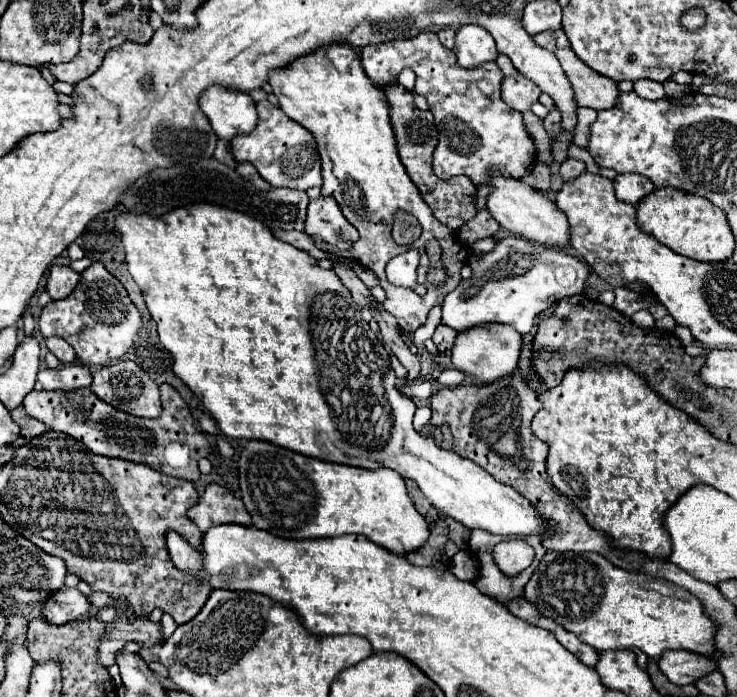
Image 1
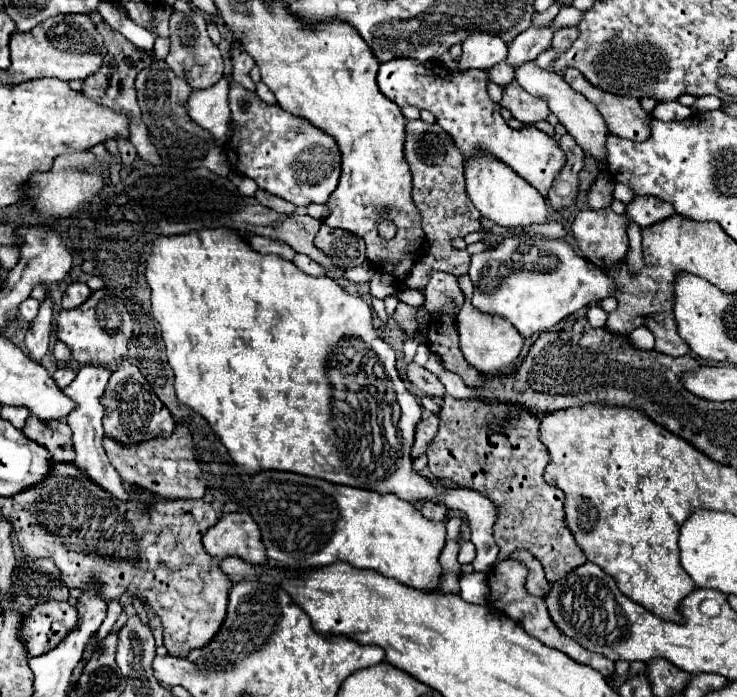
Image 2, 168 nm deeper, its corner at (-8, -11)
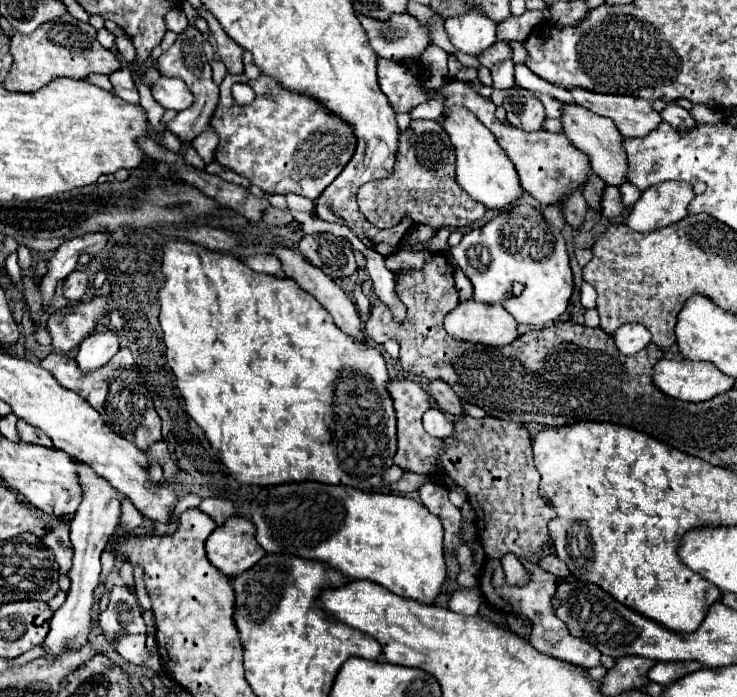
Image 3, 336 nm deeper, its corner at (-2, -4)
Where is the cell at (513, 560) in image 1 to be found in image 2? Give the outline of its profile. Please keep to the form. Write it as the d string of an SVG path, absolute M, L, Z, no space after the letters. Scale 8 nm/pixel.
M512 558L502 560L502 562L496 562L494 568L492 568L492 572L490 572L490 576L488 576L488 584L490 584L490 604L492 604L498 612L502 612L502 614L506 614L508 618L516 620L518 624L522 624L522 628L524 628L530 636L538 638L538 640L544 642L546 646L556 648L556 650L568 654L568 656L570 656L572 660L576 660L578 664L592 666L592 668L598 670L604 678L610 678L610 676L614 674L614 662L608 660L608 658L604 658L604 656L600 656L600 654L588 652L588 650L582 648L576 640L564 636L564 634L552 624L552 620L550 620L550 616L548 616L548 610L546 610L544 598L528 596L528 592L524 592L524 584L522 584L522 582L524 582L524 576L526 576L526 568L524 568L520 562L512 560Z

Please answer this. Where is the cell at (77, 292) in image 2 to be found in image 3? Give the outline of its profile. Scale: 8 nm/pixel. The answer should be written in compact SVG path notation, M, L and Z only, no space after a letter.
M82 271L70 273L70 277L66 277L62 289L64 289L64 297L68 301L72 301L72 303L74 301L80 301L84 297L86 289L88 289L88 275L82 273Z

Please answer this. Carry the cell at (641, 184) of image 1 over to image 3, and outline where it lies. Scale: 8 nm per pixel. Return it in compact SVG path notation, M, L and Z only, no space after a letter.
M664 181L642 191L628 213L628 227L634 231L654 231L672 225L688 215L686 207L694 191L682 181Z

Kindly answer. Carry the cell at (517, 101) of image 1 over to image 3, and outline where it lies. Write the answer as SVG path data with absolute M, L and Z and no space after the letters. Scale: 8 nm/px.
M518 85L506 91L504 109L506 109L506 119L514 127L520 127L524 131L542 129L542 121L546 119L542 101L536 99L528 89Z

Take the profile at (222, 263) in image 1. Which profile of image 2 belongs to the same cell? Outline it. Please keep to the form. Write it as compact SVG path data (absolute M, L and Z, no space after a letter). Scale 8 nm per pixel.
M226 228L190 232L184 236L166 236L166 238L158 236L152 244L146 246L146 280L152 288L152 314L162 326L166 356L174 370L176 396L182 404L190 406L194 412L198 412L202 418L206 418L212 432L226 446L226 450L236 466L240 466L250 476L264 472L264 470L282 470L282 472L314 476L314 478L320 478L320 480L332 482L332 484L372 490L378 494L396 494L398 498L402 498L406 502L418 502L418 500L428 500L428 498L440 500L444 506L448 506L452 510L460 510L468 518L470 534L472 534L470 540L476 546L476 558L472 562L474 570L486 572L486 568L490 570L494 566L494 538L492 538L492 528L494 528L494 520L496 520L494 504L488 498L480 496L478 492L472 492L466 488L456 488L456 490L442 488L412 470L410 450L412 450L416 424L420 422L420 416L422 416L422 408L420 408L416 396L412 396L406 390L402 378L398 376L394 350L384 340L378 338L376 328L372 326L372 310L360 296L348 296L328 276L316 278L316 276L304 274L290 260L284 260L274 254L262 256L262 254L254 252L236 232L226 230Z

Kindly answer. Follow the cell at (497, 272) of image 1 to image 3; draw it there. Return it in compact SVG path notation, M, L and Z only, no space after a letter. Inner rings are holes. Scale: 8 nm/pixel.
M514 205L484 227L468 231L450 251L474 285L474 301L504 305L520 325L546 325L558 319L574 293L564 237L532 205ZM514 281L524 285L520 295L508 295Z

